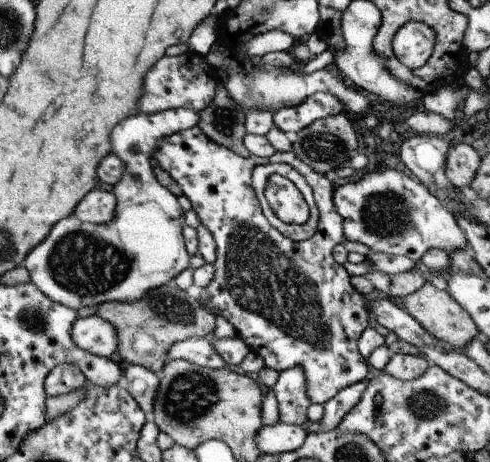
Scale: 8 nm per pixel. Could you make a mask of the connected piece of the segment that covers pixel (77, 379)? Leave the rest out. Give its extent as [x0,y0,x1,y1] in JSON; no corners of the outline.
[43,363,86,396]

